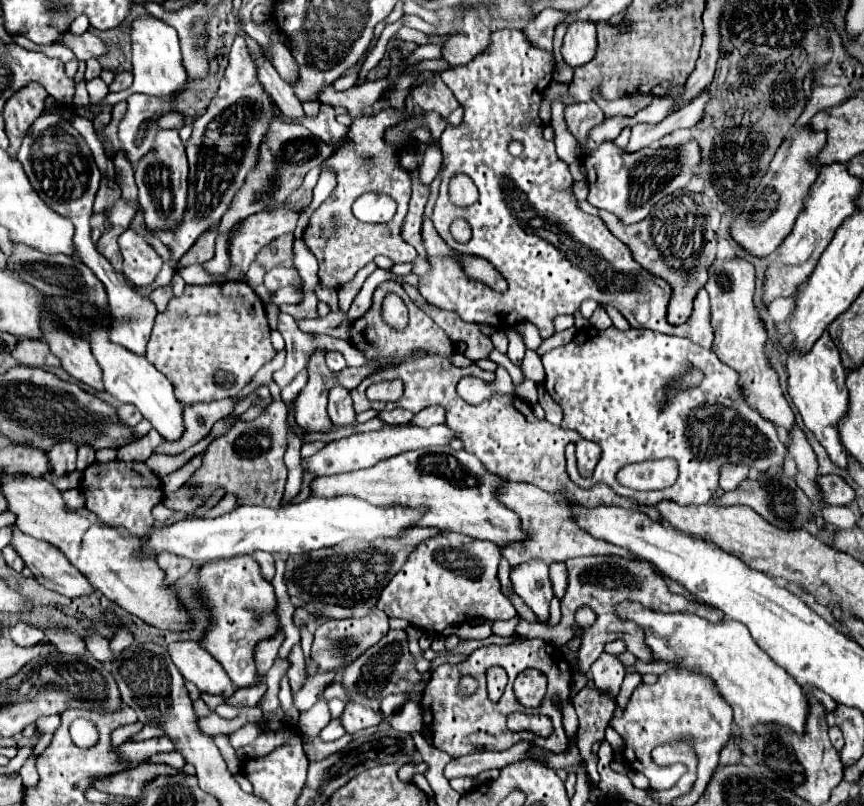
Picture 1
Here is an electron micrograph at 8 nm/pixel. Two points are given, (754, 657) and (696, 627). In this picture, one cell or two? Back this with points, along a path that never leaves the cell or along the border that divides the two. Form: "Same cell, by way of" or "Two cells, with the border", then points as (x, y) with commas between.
Same cell, by way of (734, 647)

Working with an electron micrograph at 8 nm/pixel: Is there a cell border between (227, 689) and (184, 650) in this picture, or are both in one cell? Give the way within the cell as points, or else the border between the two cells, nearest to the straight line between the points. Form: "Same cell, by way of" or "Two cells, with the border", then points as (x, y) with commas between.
Same cell, by way of (202, 677)

